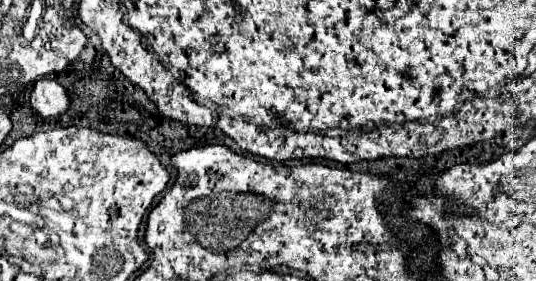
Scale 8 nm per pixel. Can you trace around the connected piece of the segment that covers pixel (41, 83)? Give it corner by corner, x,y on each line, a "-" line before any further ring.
42,78
34,84
34,90
32,90
34,114
38,114
42,118
52,118
52,116
64,114
68,110
68,106
70,106
68,92
56,80

